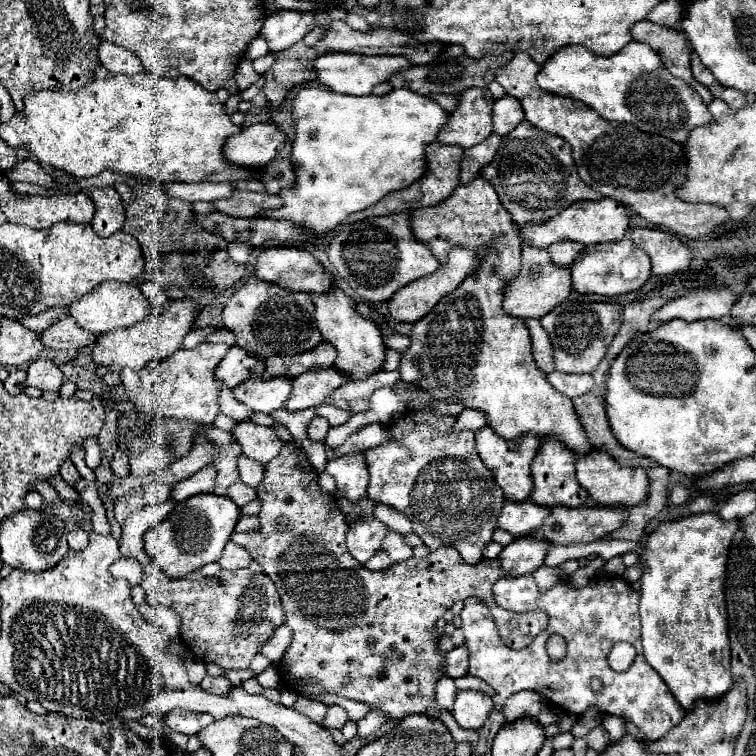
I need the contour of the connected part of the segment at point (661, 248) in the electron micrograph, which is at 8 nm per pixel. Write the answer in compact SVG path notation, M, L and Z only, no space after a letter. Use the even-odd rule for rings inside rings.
M634 228L630 238L652 258L652 274L656 276L682 272L690 266L692 254L688 246L662 228Z

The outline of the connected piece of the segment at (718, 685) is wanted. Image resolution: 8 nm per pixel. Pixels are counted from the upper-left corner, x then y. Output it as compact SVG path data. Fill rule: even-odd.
M706 512L706 514L696 514L696 516L688 516L682 520L674 520L674 522L662 522L652 534L646 536L646 548L642 550L640 562L644 562L644 574L640 578L642 582L642 590L640 590L640 618L642 618L642 646L644 646L644 656L646 662L662 676L662 680L666 682L666 686L670 688L672 696L676 698L676 702L684 708L684 710L692 710L696 700L720 700L732 686L732 674L730 674L730 642L728 642L728 622L726 622L726 602L724 602L724 578L726 578L726 562L728 562L728 548L732 542L732 536L738 528L738 522L724 522L720 520L720 516Z

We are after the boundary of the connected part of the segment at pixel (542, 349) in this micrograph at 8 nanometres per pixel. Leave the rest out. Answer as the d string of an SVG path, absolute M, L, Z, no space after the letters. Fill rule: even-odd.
M526 320L530 334L532 334L532 352L534 352L534 360L538 364L540 370L554 372L554 360L552 360L552 344L548 340L548 334L544 332L544 328L540 326L538 320Z

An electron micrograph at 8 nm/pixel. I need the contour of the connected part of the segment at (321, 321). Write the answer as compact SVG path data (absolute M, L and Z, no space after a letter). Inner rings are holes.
M332 288L332 292L324 296L314 296L316 304L316 326L324 338L324 342L332 344L338 352L334 368L342 374L348 376L348 380L364 380L384 368L384 358L386 358L386 348L382 342L380 328L372 324L372 320L360 316L354 310L354 302L340 290Z

